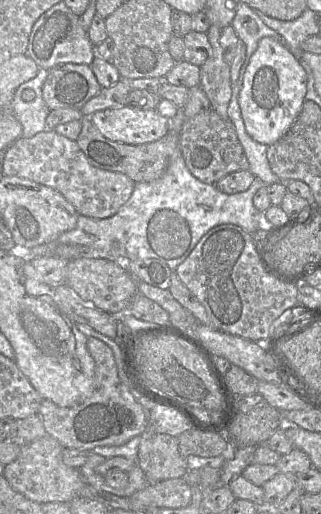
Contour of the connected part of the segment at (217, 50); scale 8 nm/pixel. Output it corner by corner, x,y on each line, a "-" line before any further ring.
211,25
207,31
211,45
210,56
200,66
200,86
207,95
211,108
223,119
228,119
228,106
232,97
231,65
225,60
219,39
222,29

